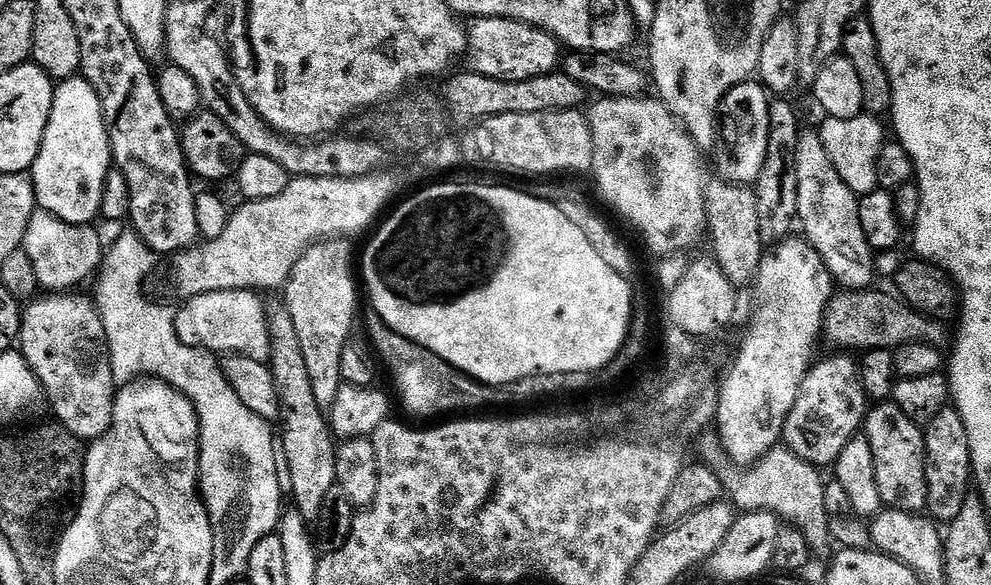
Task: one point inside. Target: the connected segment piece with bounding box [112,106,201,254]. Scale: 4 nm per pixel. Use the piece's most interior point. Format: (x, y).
(162, 201)

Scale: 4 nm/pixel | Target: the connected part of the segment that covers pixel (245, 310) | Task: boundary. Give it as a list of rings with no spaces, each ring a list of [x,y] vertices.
[[[226,290],[225,292],[207,292],[183,301],[184,305],[176,312],[176,333],[185,348],[202,348],[213,354],[231,354],[237,352],[246,358],[267,361],[270,354],[270,336],[268,334],[268,316],[264,302],[252,290]]]

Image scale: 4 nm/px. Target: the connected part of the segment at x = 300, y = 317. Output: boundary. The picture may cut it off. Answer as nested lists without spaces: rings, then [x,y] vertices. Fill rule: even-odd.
[[[309,250],[304,253],[304,257],[294,266],[290,274],[288,283],[282,289],[282,303],[288,309],[290,318],[294,318],[294,330],[298,330],[298,343],[302,346],[302,358],[306,358],[306,370],[310,373],[310,386],[314,390],[314,398],[318,401],[318,406],[325,414],[331,413],[334,406],[334,398],[338,398],[338,390],[342,383],[342,350],[350,342],[348,336],[352,332],[352,323],[356,320],[356,284],[352,281],[352,276],[348,273],[348,264],[340,256],[315,256],[315,251]]]

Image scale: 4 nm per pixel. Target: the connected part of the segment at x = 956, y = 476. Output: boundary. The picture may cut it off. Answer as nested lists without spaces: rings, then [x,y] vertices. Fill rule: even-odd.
[[[955,407],[945,408],[938,414],[938,418],[934,418],[926,425],[924,445],[926,446],[926,482],[928,483],[926,512],[933,521],[947,526],[958,518],[958,514],[962,514],[962,506],[966,506],[966,498],[970,495],[971,488],[968,487],[974,484],[970,438]]]

